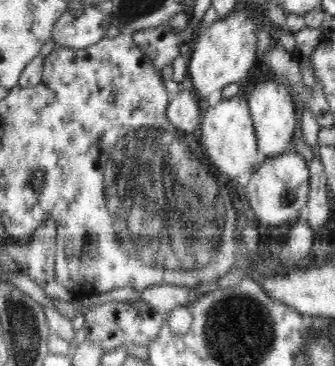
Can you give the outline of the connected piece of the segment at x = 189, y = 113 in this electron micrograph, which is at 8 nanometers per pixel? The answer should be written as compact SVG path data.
M184 84L177 97L167 106L167 118L179 133L186 136L196 135L201 121L199 98L194 91Z

